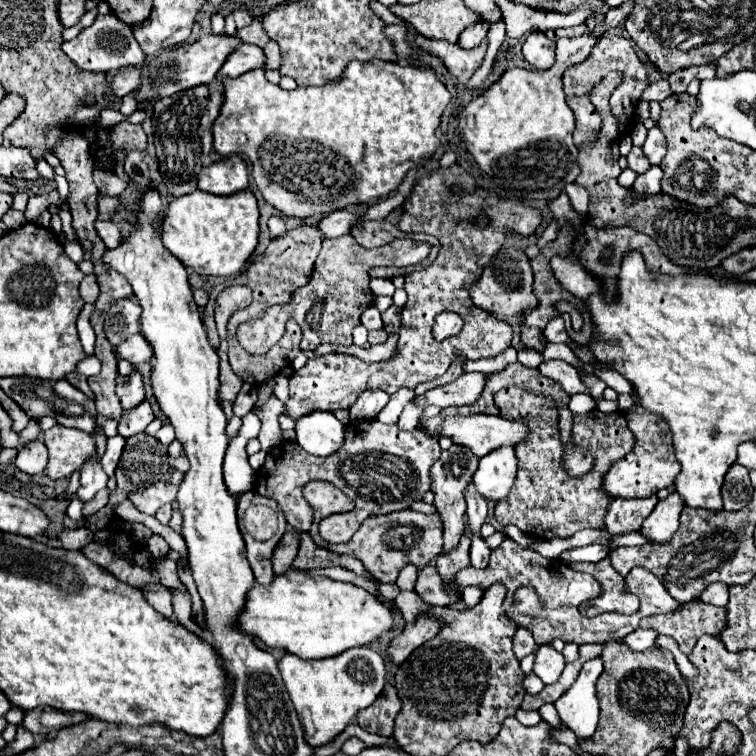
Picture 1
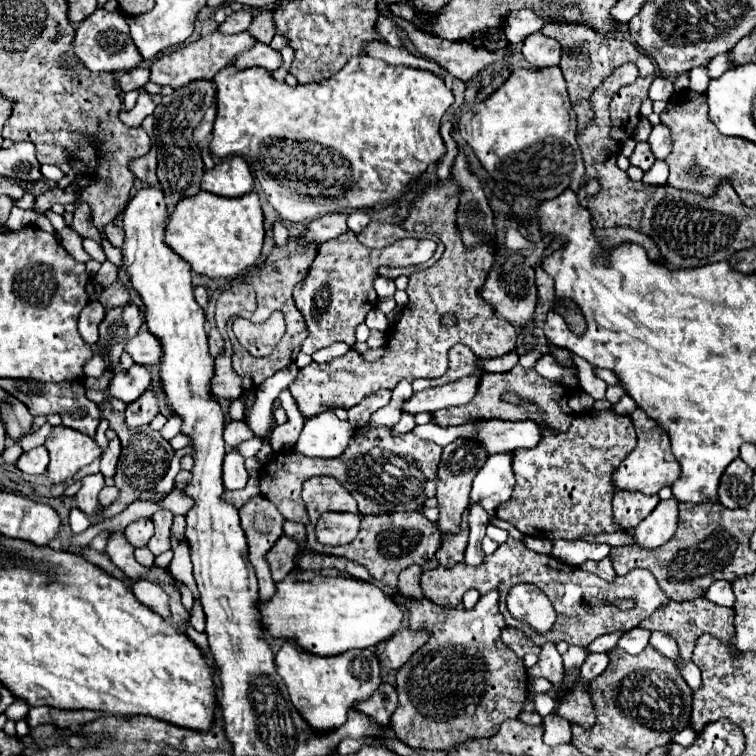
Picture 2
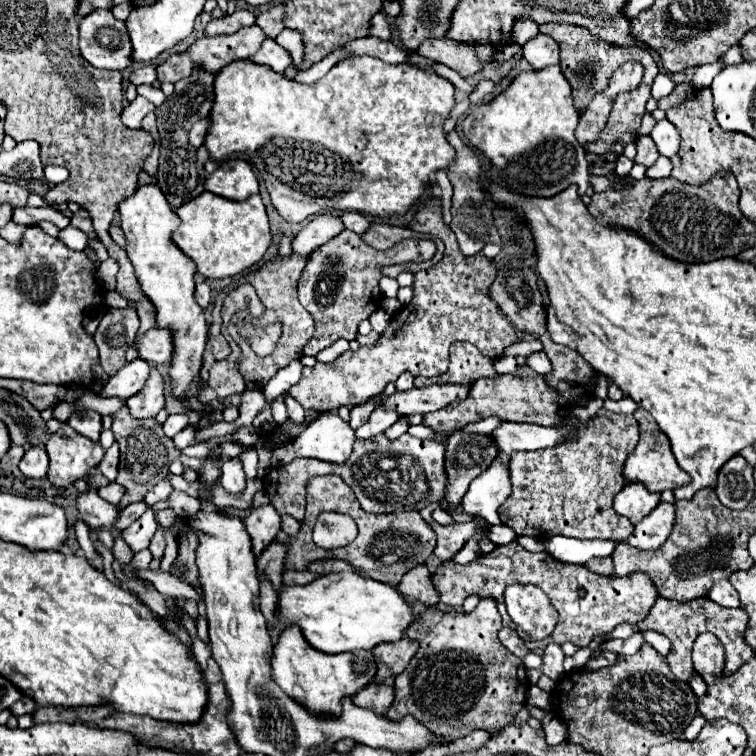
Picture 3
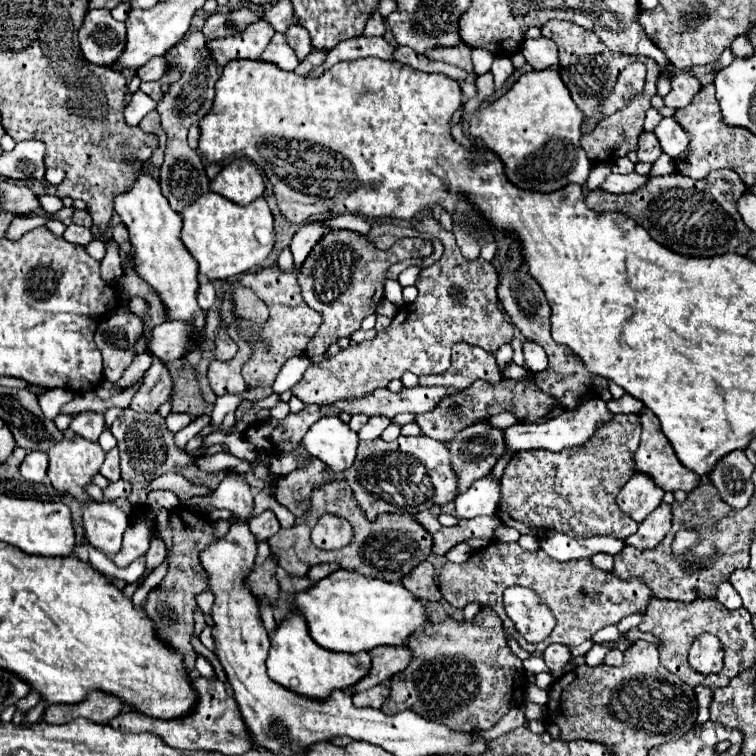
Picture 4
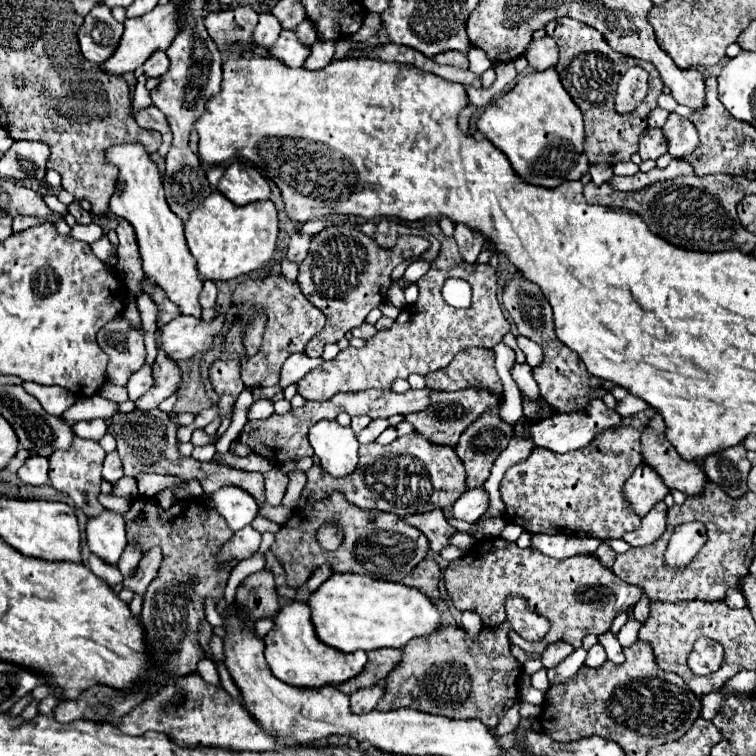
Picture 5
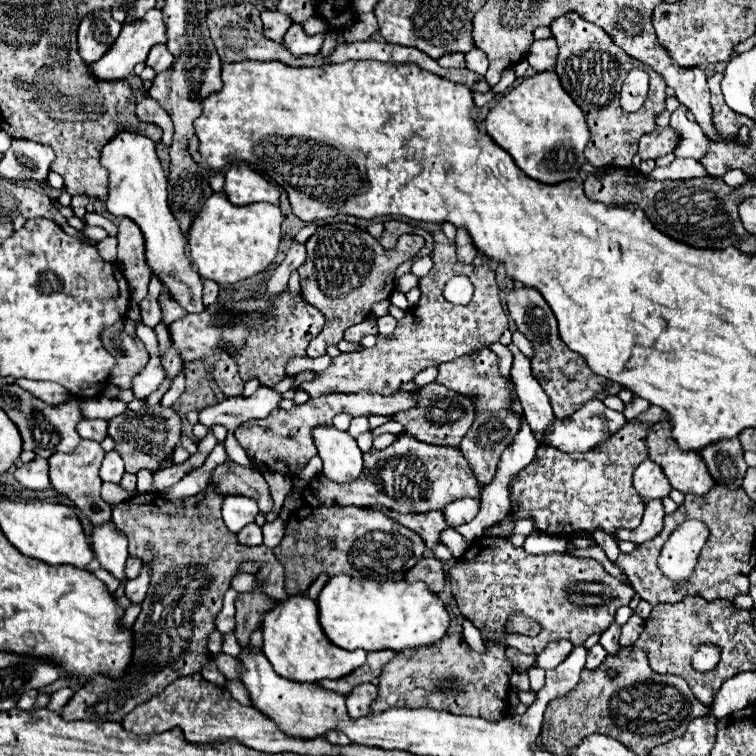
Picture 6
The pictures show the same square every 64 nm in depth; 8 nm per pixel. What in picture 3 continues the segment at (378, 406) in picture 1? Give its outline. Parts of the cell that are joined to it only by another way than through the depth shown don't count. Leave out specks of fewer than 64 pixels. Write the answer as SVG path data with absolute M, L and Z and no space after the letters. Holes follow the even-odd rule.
M374 396L372 400L368 400L366 404L360 404L360 406L354 406L352 410L350 410L350 426L356 430L356 428L360 428L368 418L370 418L370 414L372 414L372 410L376 408L376 404L378 404L378 400L380 400L380 396Z

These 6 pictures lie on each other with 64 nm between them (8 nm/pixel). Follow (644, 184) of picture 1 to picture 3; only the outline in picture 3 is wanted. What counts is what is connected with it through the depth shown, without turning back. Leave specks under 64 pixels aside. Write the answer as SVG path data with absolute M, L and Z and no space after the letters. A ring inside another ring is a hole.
M660 156L660 158L646 170L646 176L648 176L648 178L666 178L666 176L670 176L670 172L672 172L672 162L670 162L670 158Z

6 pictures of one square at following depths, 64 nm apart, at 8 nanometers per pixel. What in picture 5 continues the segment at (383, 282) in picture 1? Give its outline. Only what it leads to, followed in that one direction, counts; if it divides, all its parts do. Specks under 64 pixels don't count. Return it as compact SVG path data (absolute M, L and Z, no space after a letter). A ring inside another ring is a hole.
M392 284L392 288L388 290L388 300L396 306L396 308L404 308L406 306L406 300L404 300L404 292L400 286Z

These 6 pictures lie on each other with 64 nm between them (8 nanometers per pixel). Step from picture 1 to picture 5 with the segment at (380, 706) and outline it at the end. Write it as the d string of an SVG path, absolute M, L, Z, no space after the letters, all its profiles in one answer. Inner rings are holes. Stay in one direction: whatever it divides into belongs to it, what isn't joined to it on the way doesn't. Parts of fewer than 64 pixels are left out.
M370 686L370 688L360 688L350 696L350 708L354 714L366 714L376 708L376 702L384 694L382 686Z

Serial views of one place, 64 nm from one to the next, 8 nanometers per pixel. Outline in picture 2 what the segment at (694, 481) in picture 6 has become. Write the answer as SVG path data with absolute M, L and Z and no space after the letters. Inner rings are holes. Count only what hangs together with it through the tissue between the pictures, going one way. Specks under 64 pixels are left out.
M640 408L630 414L636 426L638 444L636 448L624 458L620 468L614 472L614 484L618 490L640 490L644 494L658 494L664 486L672 486L680 478L680 466L670 452L670 438L668 434L656 424L656 420L648 418ZM638 412L638 418L636 418Z

